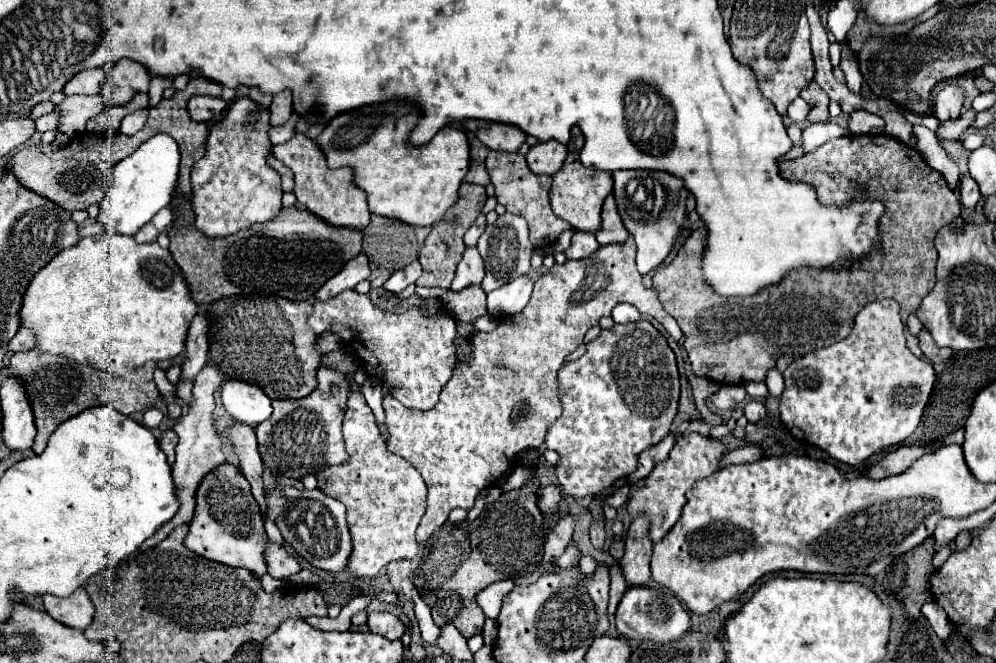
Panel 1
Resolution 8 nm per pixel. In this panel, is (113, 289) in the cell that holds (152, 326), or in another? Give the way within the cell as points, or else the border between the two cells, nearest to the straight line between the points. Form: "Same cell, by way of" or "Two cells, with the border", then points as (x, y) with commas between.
Same cell, by way of (153, 320)

